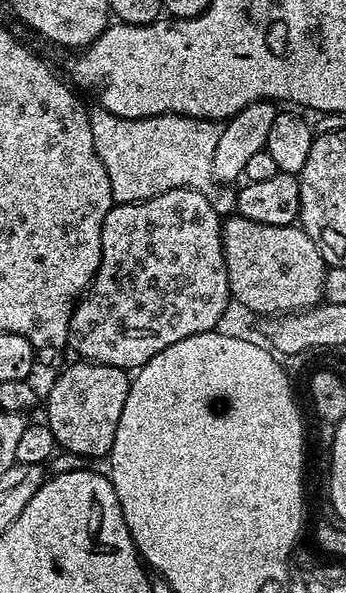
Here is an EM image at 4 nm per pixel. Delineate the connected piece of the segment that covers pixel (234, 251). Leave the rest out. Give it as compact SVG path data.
M233 214L222 223L221 245L229 294L236 303L238 300L253 312L269 312L265 314L300 312L322 303L327 265L304 228L291 224L267 226Z

